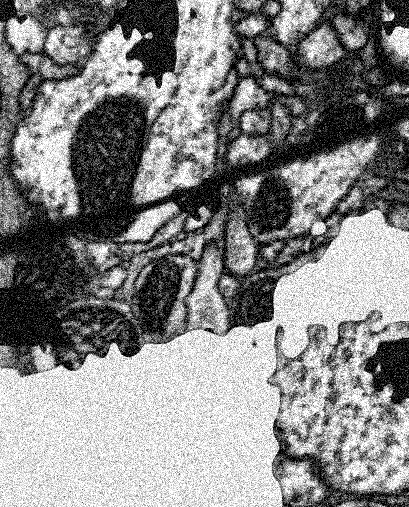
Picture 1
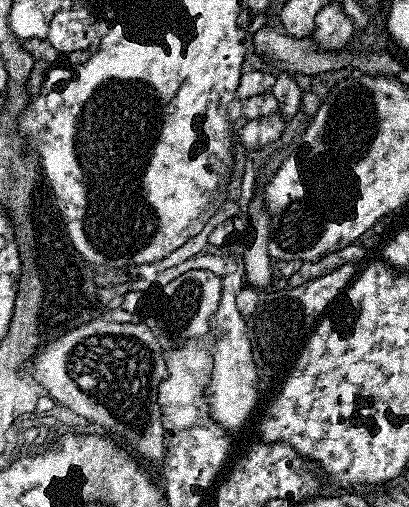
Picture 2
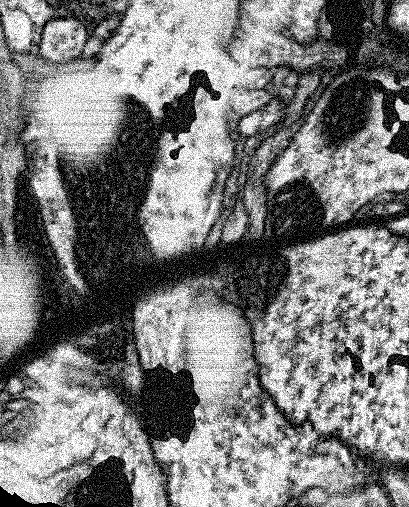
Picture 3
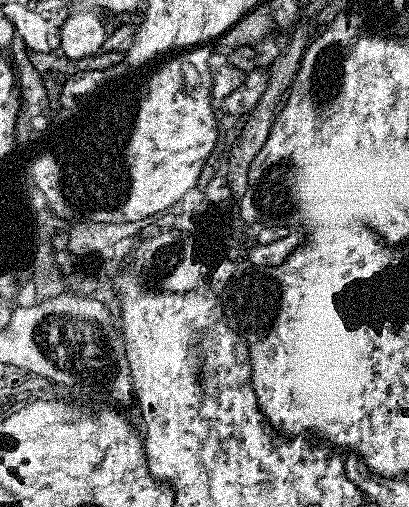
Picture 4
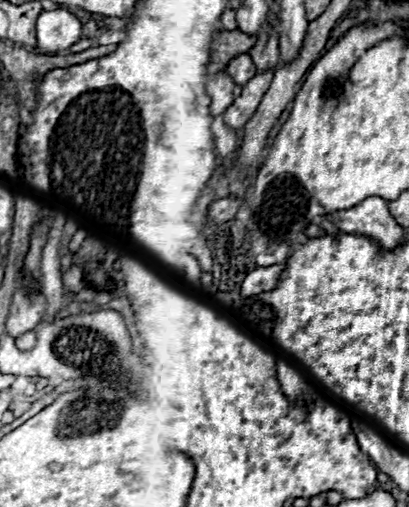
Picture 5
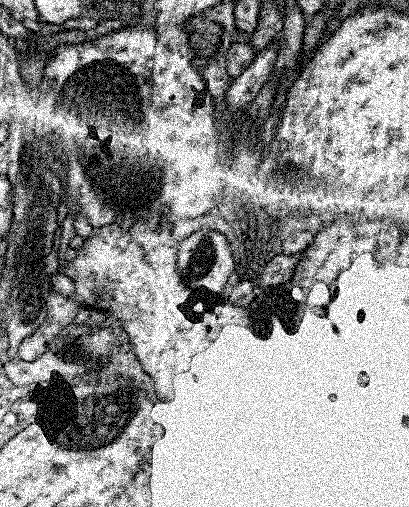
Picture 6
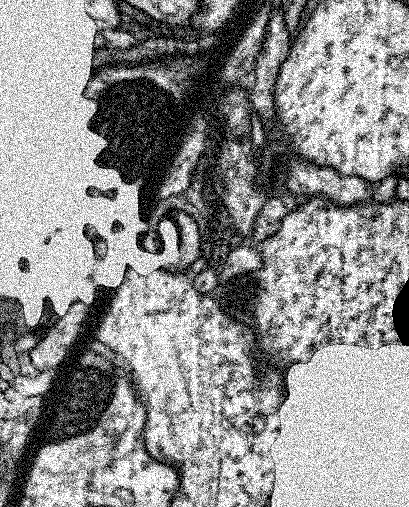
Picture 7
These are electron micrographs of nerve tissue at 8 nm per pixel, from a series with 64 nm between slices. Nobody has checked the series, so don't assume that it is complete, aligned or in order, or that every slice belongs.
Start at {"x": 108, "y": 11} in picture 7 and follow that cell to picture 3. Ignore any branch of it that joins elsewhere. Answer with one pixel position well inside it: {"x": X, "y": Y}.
{"x": 63, "y": 41}

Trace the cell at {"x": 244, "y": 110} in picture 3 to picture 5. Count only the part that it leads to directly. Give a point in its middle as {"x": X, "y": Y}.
{"x": 224, "y": 90}

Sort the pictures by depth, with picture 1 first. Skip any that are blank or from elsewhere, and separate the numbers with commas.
1, 2, 3, 4, 5, 6, 7

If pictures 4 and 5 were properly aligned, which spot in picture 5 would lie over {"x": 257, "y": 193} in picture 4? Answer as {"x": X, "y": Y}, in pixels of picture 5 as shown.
{"x": 254, "y": 218}

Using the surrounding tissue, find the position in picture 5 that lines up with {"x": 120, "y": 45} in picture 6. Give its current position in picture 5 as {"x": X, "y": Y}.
{"x": 123, "y": 70}

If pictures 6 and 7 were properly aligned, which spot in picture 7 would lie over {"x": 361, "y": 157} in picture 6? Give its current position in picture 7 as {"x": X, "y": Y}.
{"x": 345, "y": 145}

